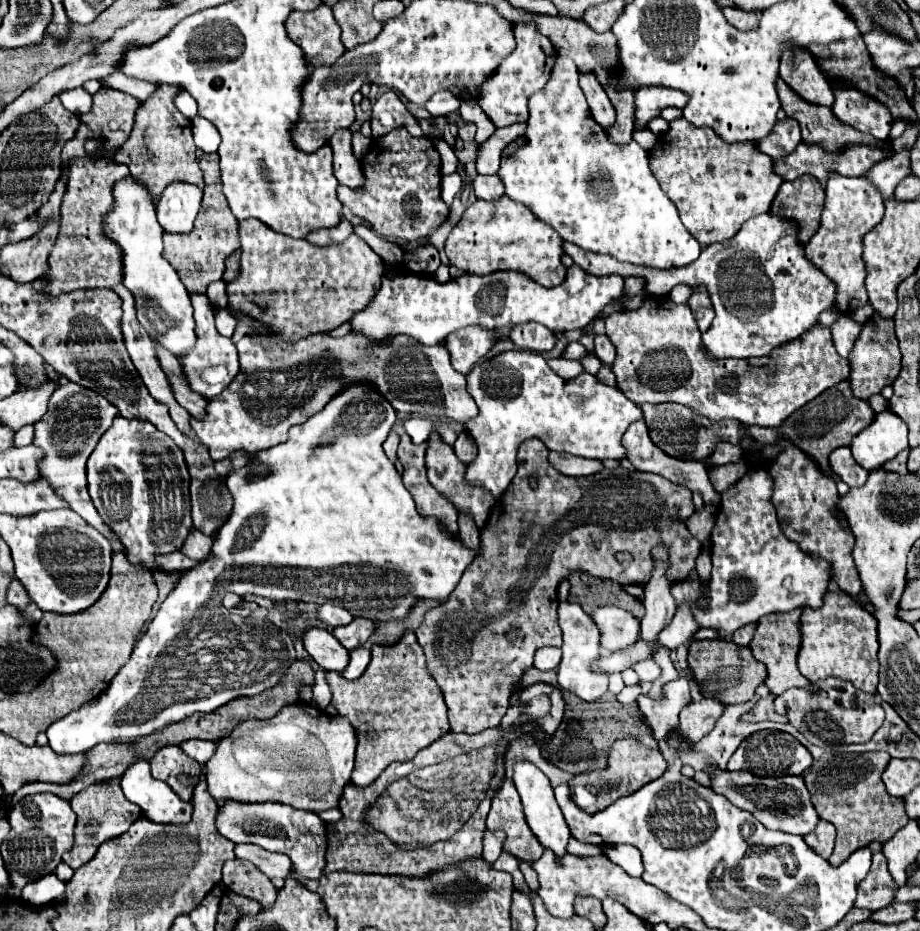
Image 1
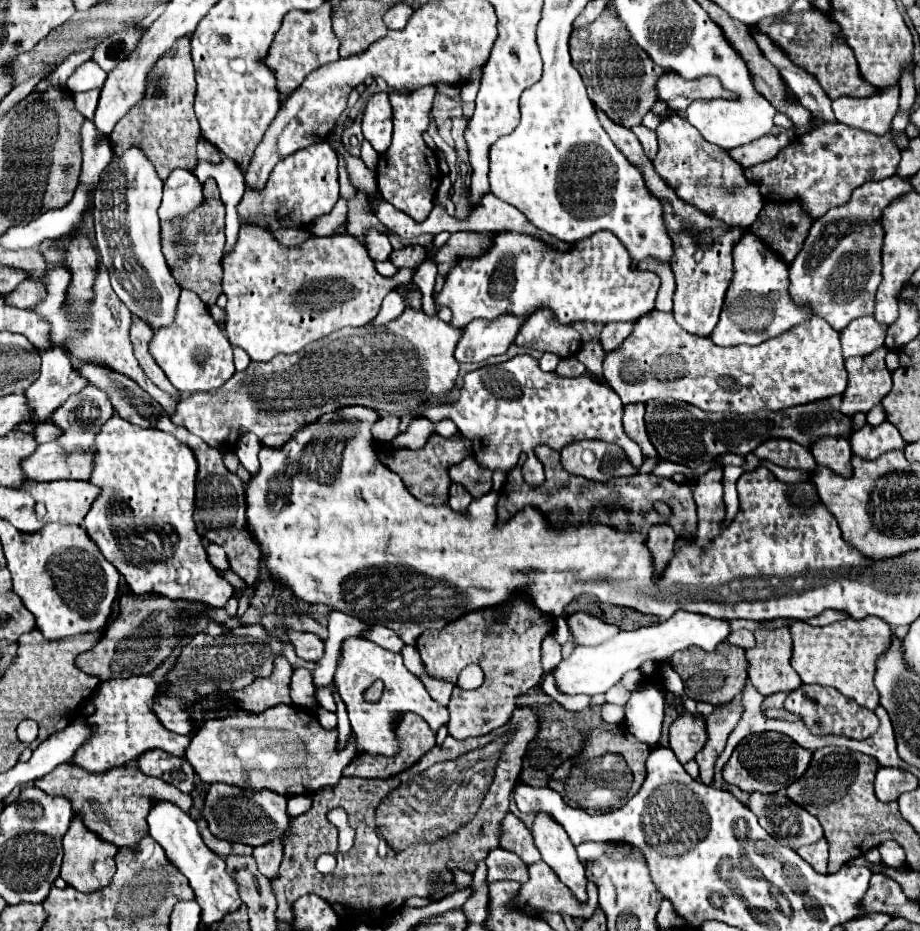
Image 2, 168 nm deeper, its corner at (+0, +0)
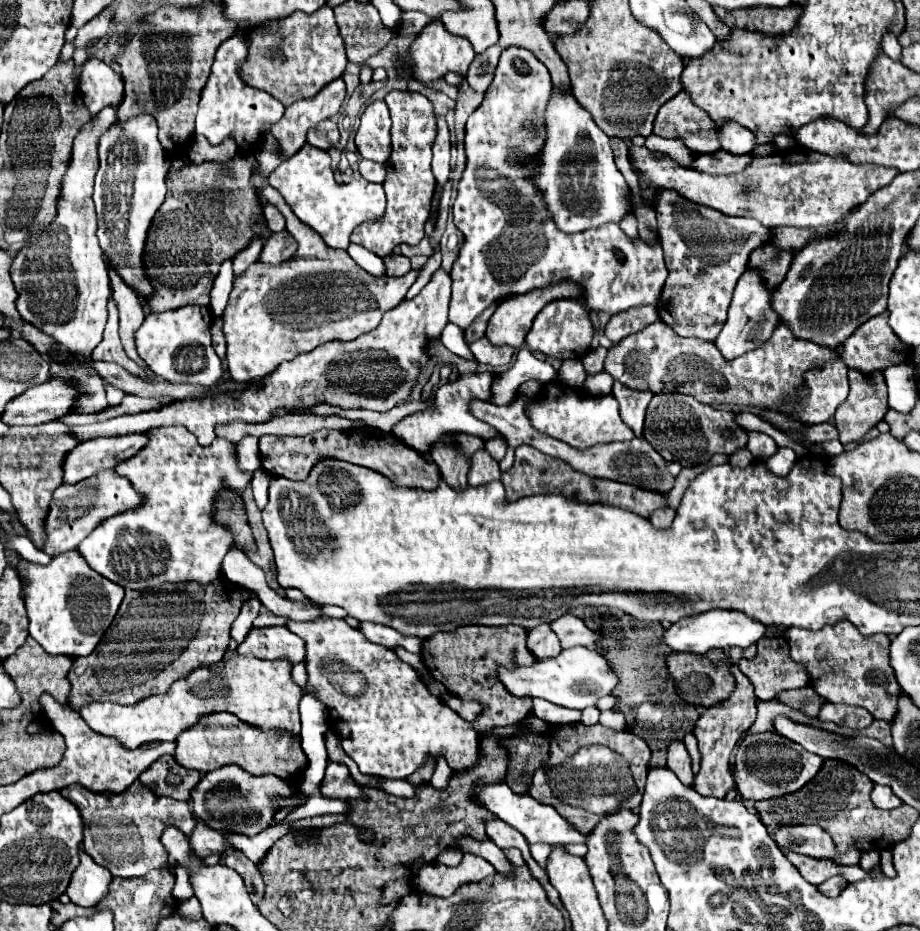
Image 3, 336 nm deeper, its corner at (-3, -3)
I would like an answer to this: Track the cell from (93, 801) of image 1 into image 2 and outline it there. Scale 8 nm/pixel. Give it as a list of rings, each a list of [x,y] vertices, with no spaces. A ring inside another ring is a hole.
[[[74,813],[72,825],[70,825],[68,833],[64,835],[64,861],[62,861],[60,877],[68,885],[72,885],[84,893],[100,889],[100,887],[108,885],[116,873],[116,863],[114,863],[116,851],[118,851],[116,845],[104,841],[102,837],[98,837],[98,833],[90,833],[90,829],[86,829],[86,825],[82,823],[82,813]]]

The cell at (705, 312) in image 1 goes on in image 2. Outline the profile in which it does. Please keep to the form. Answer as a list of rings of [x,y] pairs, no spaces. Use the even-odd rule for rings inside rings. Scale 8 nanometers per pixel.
[[[596,107],[596,113],[600,117],[604,131],[612,137],[614,145],[644,173],[648,189],[656,197],[660,197],[664,203],[668,203],[668,205],[664,205],[664,221],[666,221],[668,231],[672,233],[672,241],[676,243],[674,257],[670,261],[672,271],[676,275],[676,293],[674,293],[674,317],[676,317],[676,321],[680,321],[680,325],[688,333],[694,333],[698,337],[710,336],[716,323],[718,323],[724,293],[726,293],[726,287],[732,279],[732,245],[744,235],[744,229],[728,229],[720,221],[712,221],[712,217],[708,217],[706,213],[692,209],[690,205],[680,201],[676,197],[676,193],[664,181],[660,181],[652,163],[644,155],[642,145],[636,139],[636,135],[630,129],[610,121],[608,115],[600,107]]]

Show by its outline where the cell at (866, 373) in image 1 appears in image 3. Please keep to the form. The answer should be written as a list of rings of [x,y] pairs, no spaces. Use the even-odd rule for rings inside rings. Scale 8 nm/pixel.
[[[849,370],[849,382],[851,382],[851,392],[847,396],[847,400],[837,408],[835,412],[835,428],[839,430],[839,442],[843,446],[847,444],[857,444],[865,438],[865,434],[869,430],[873,430],[877,426],[877,422],[883,420],[887,408],[887,386],[883,376],[875,374],[875,378],[867,378],[863,374],[859,374],[857,370]]]

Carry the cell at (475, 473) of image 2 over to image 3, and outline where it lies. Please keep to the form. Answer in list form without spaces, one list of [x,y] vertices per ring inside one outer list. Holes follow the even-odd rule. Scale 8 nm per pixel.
[[[477,450],[471,456],[471,470],[469,470],[469,484],[471,486],[481,486],[493,480],[501,478],[499,462],[489,456],[487,450]]]

